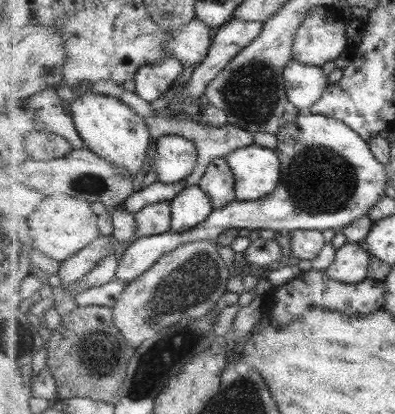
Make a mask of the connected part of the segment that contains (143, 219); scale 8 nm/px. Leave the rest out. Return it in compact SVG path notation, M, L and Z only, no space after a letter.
M171 202L146 206L142 211L135 213L135 219L138 223L136 239L150 237L151 235L162 235L171 230Z

